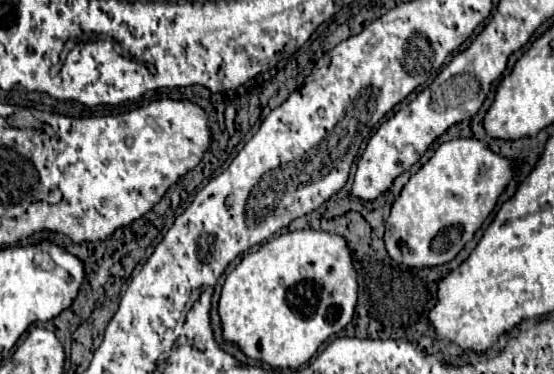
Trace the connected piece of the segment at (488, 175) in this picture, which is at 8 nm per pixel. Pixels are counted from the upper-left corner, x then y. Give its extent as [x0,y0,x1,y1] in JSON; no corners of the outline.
[385,138,513,268]

